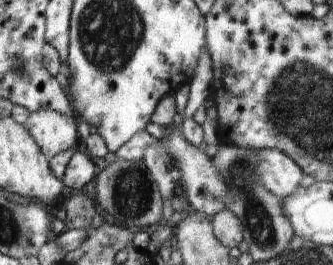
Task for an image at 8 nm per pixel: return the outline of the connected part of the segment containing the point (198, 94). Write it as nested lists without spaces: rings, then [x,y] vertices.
[[[206,48],[199,54],[199,62],[195,68],[195,74],[189,84],[189,100],[183,110],[183,117],[192,118],[198,108],[205,103],[205,100],[211,97],[212,84],[212,63]]]

